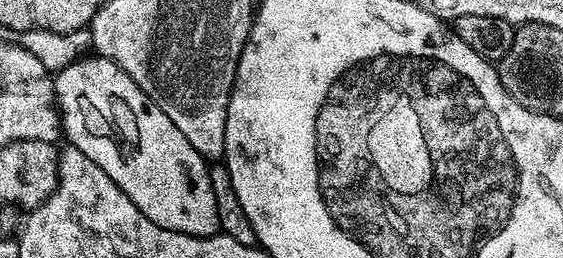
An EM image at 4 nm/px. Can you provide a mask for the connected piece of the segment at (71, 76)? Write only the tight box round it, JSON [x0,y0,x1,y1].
[53,54,220,236]

